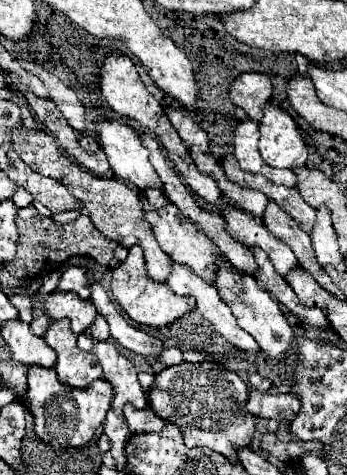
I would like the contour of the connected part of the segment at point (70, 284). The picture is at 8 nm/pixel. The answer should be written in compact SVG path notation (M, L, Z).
M69 267L57 285L57 291L75 291L81 299L89 299L89 279L81 267Z

